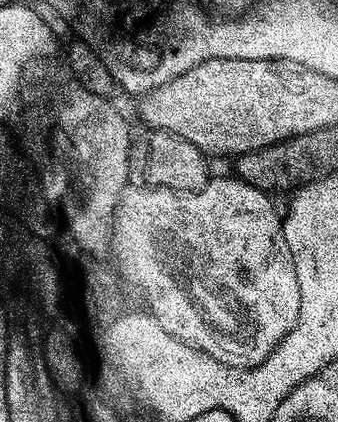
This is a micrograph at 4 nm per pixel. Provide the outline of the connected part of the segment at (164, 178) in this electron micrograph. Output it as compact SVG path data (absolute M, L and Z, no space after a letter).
M148 129L141 137L133 136L128 147L128 176L140 187L172 189L175 193L196 193L209 183L208 164L209 158L201 149L194 147L190 139L182 139L182 135L161 129Z

